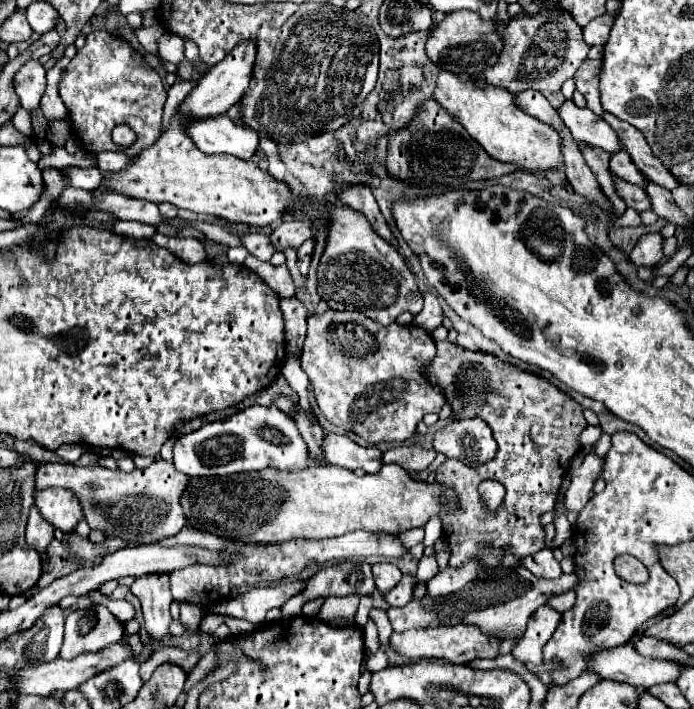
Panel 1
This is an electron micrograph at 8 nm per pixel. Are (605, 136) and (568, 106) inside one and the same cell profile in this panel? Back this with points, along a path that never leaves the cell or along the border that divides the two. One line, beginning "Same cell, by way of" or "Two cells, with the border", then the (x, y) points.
Same cell, by way of (573, 124)

